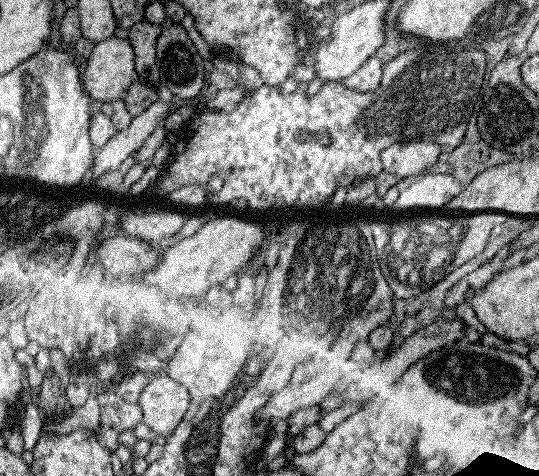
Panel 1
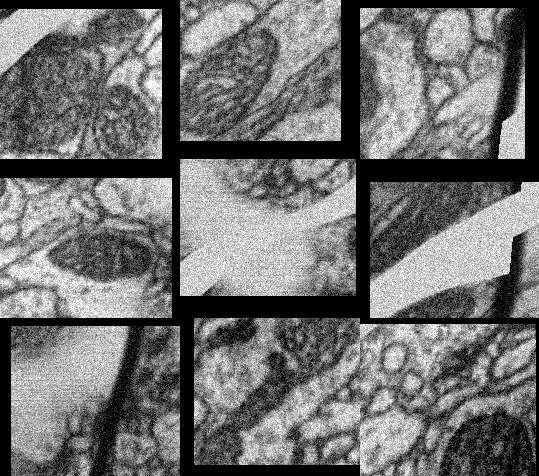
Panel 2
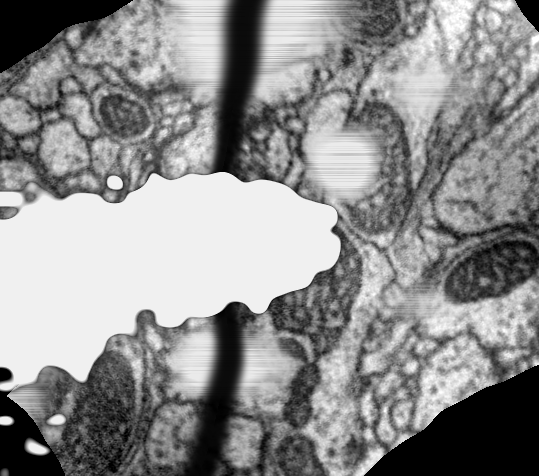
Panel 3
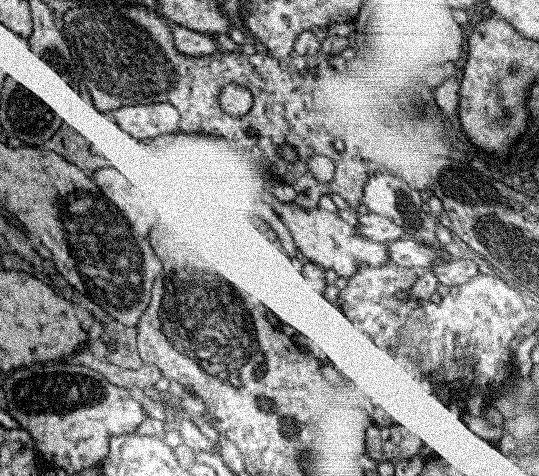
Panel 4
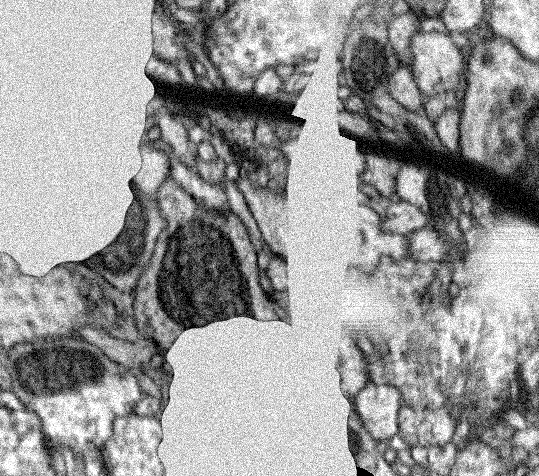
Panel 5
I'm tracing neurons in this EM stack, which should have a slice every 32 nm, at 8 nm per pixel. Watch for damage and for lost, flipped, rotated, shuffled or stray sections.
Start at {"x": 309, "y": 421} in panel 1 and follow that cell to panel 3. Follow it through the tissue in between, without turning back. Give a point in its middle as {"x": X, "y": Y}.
{"x": 392, "y": 380}

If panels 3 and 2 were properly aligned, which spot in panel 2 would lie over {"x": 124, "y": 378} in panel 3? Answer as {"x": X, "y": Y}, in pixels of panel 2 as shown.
{"x": 467, "y": 308}

